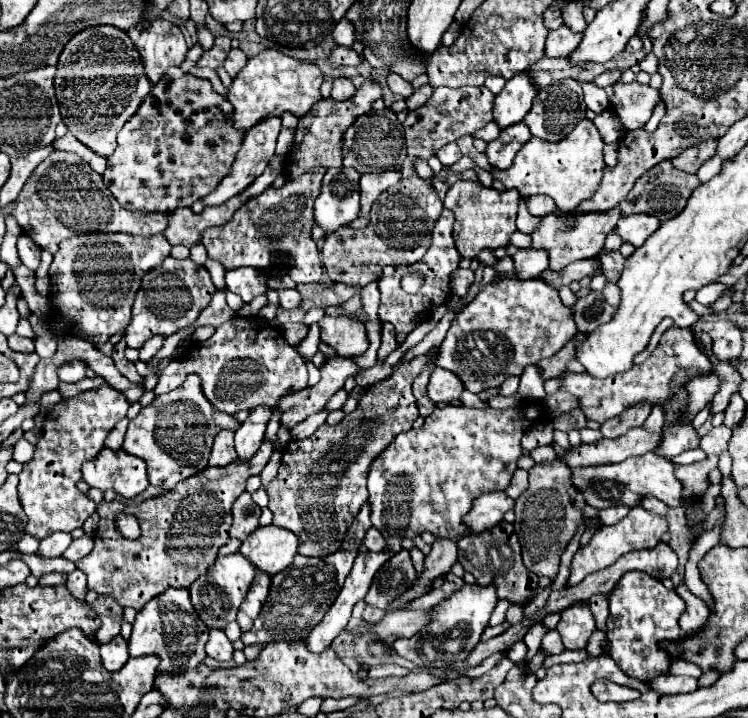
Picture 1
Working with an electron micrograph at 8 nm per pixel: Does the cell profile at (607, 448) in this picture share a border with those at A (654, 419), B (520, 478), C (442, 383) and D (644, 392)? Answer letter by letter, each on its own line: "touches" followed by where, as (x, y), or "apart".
A: touches (649, 430)
B: apart
C: apart
D: touches (659, 442)

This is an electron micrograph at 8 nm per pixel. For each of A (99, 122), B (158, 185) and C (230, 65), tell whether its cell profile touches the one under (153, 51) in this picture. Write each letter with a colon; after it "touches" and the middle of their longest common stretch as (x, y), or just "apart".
A: touches (141, 60)
B: touches (165, 72)
C: apart

